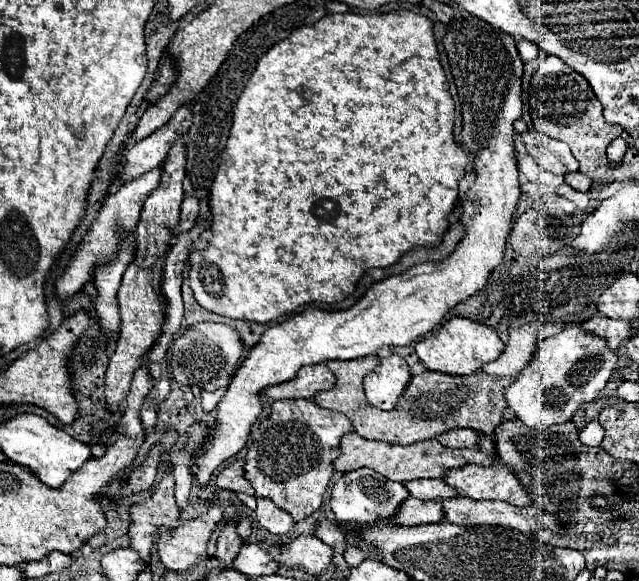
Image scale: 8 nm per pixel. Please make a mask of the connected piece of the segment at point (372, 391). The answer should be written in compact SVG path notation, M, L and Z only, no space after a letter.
M391 354L379 358L377 368L363 378L367 402L375 408L391 410L397 404L397 398L403 394L409 376L409 368L401 356Z

